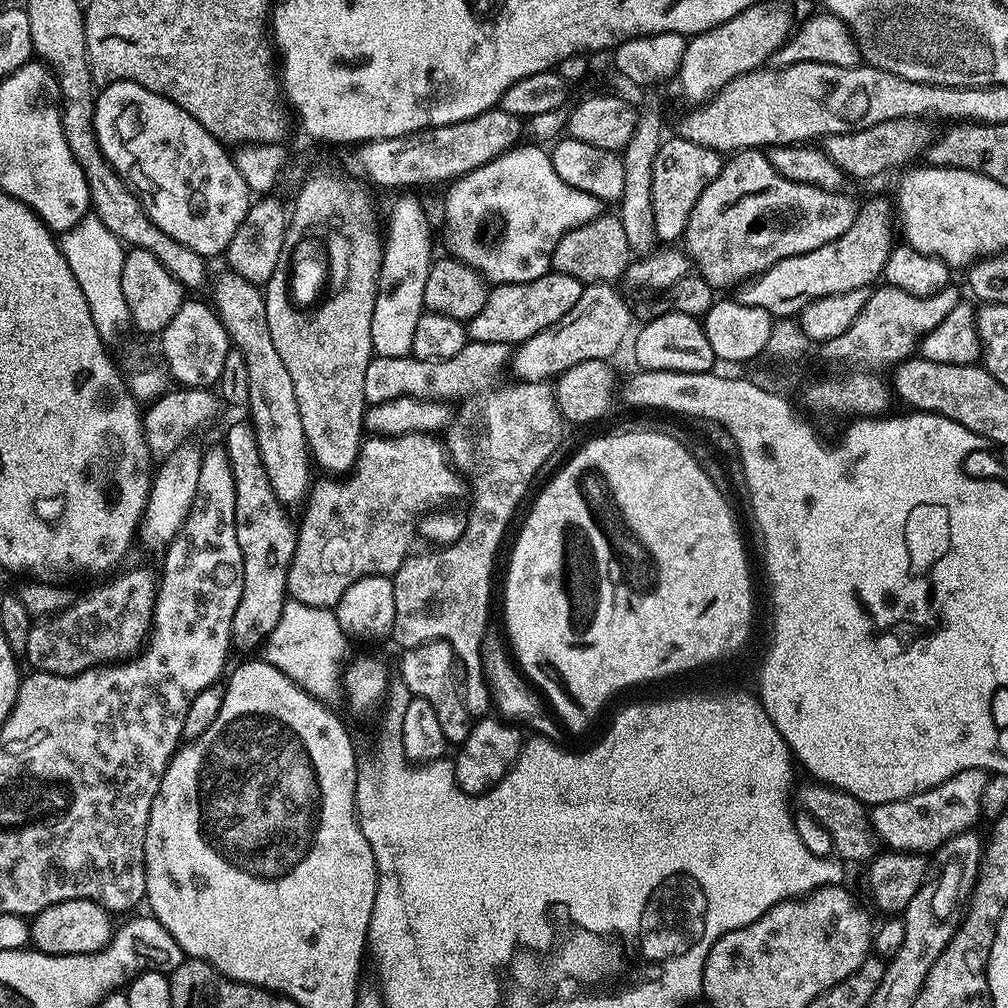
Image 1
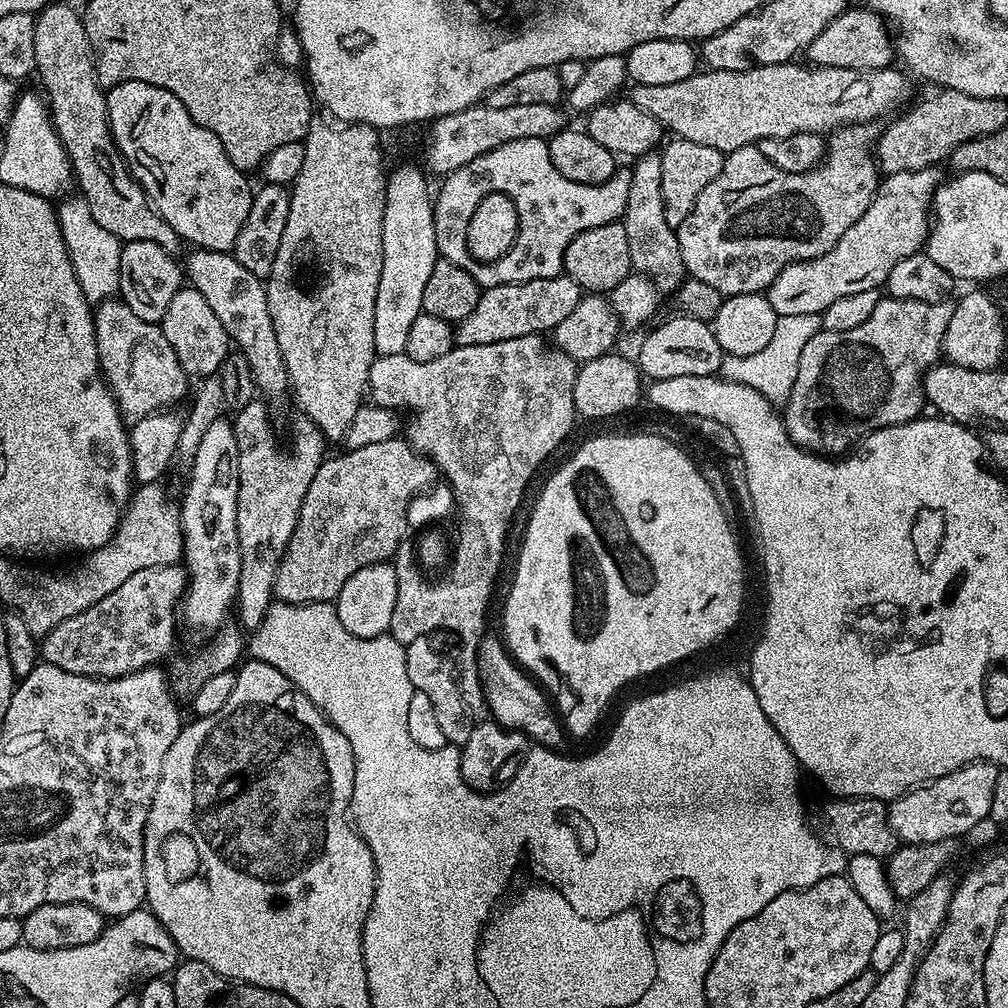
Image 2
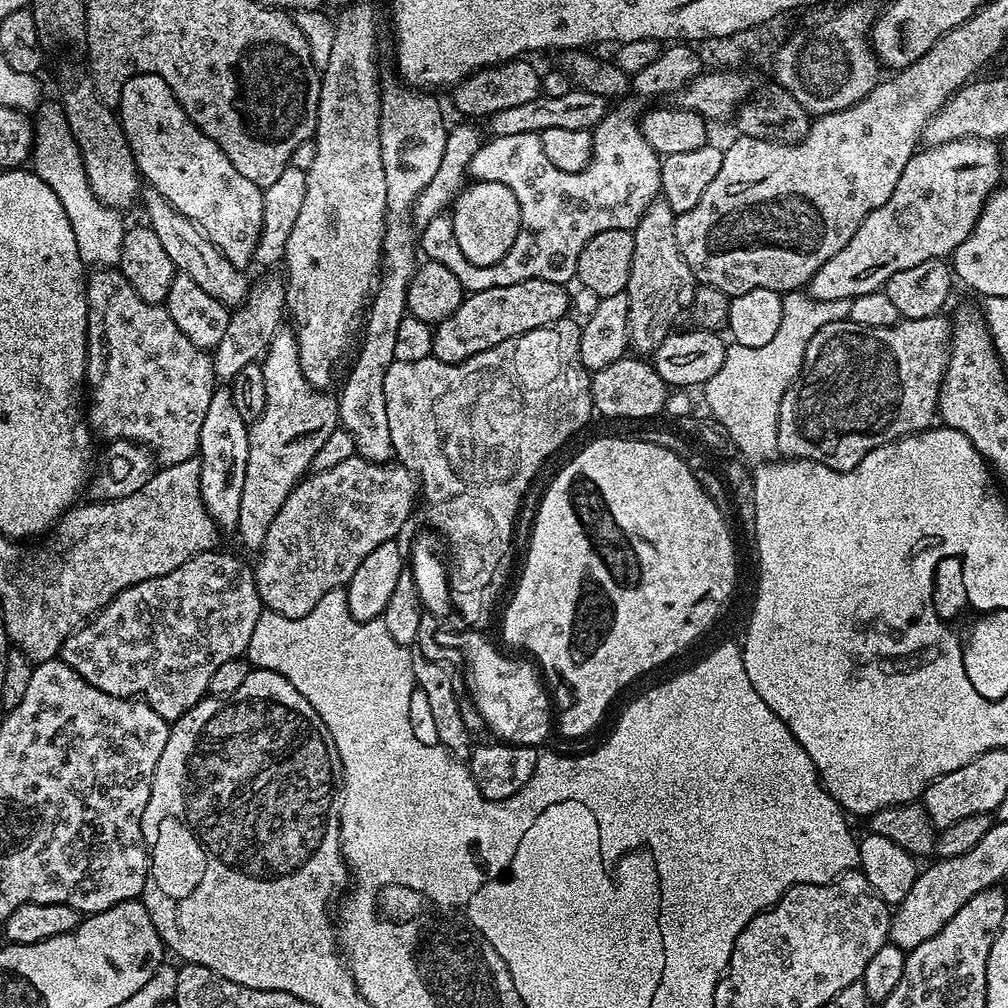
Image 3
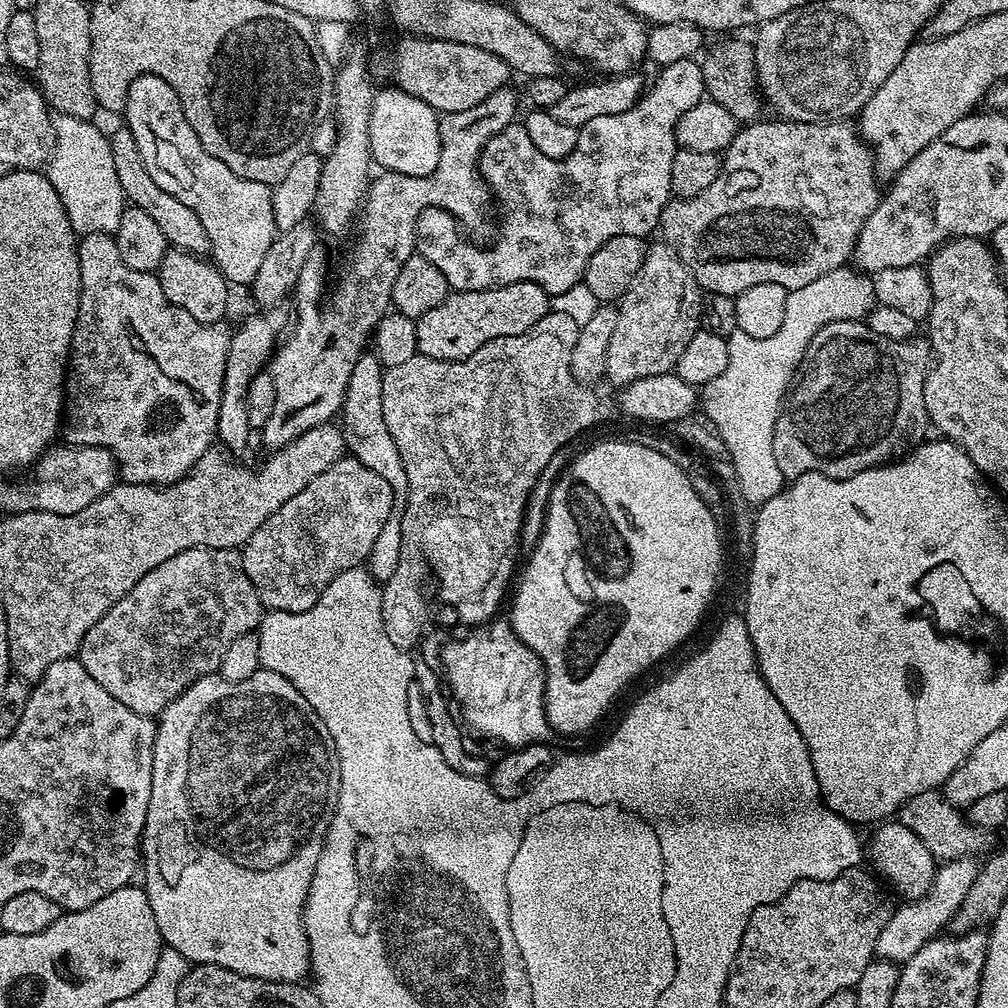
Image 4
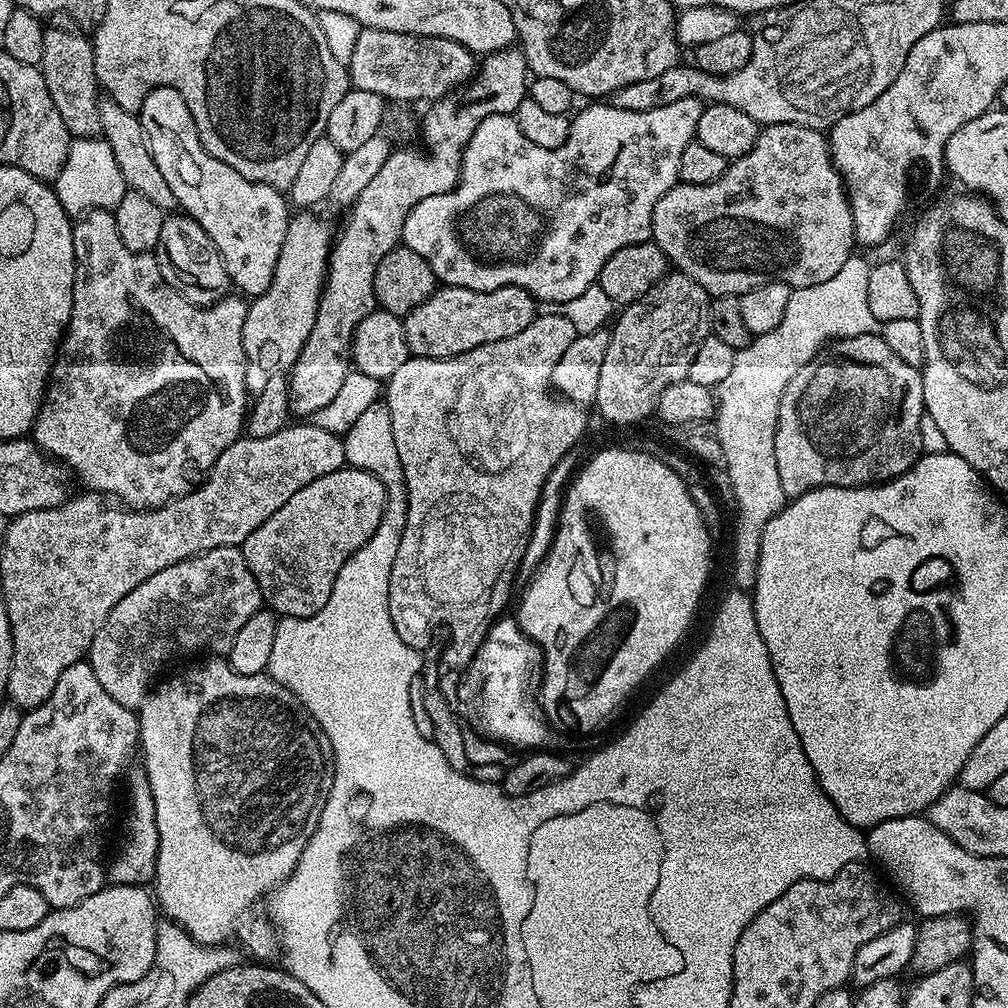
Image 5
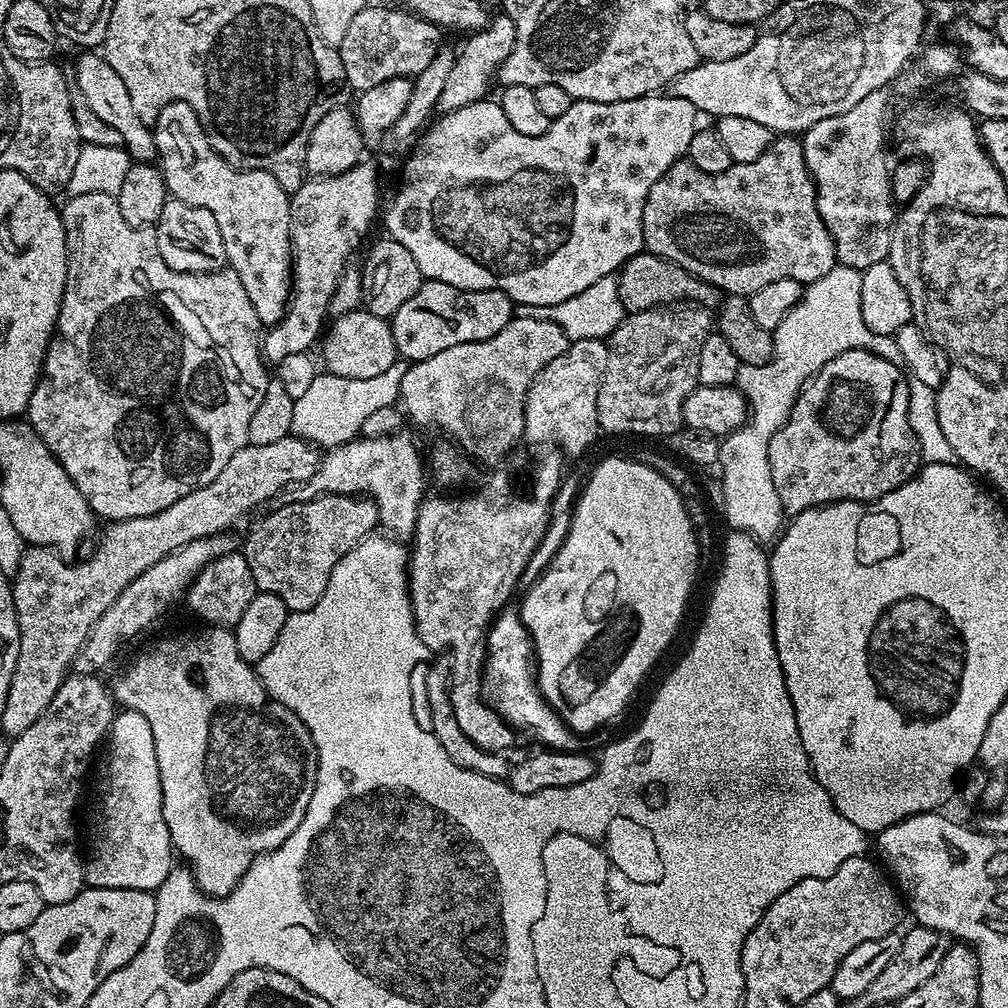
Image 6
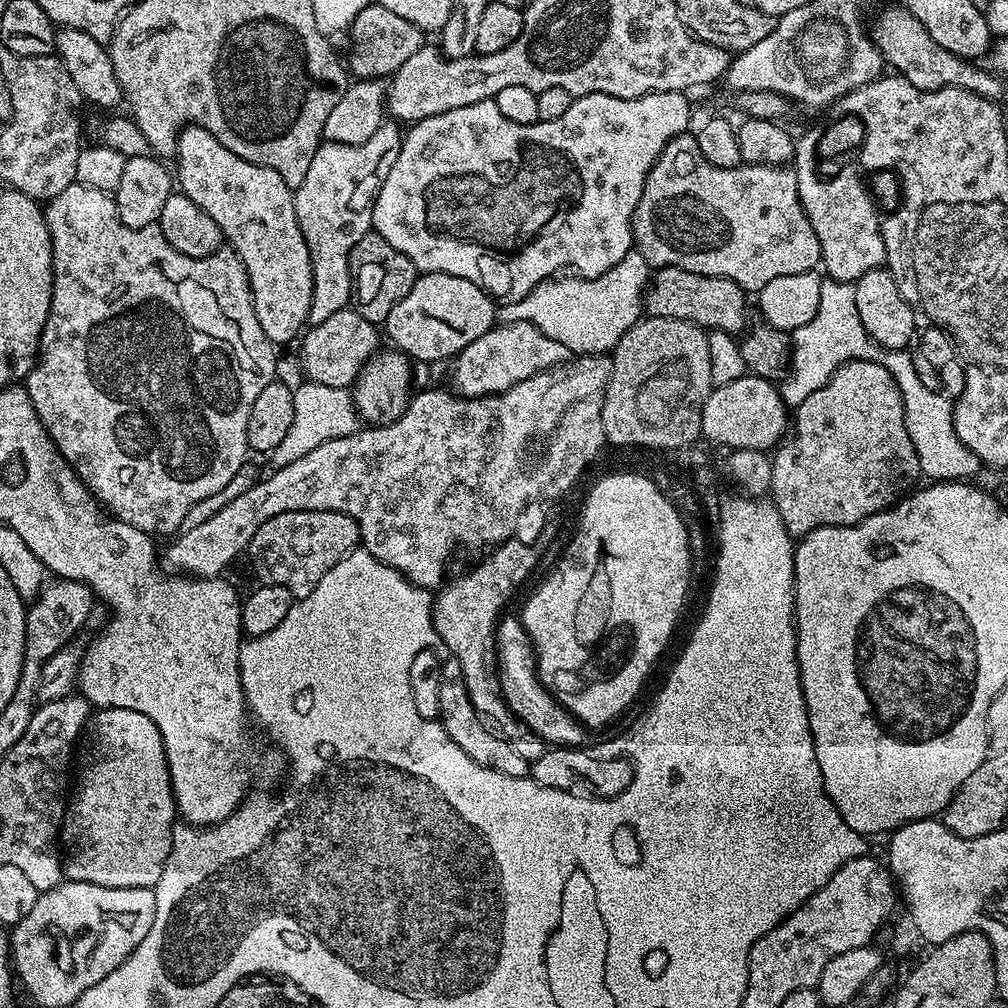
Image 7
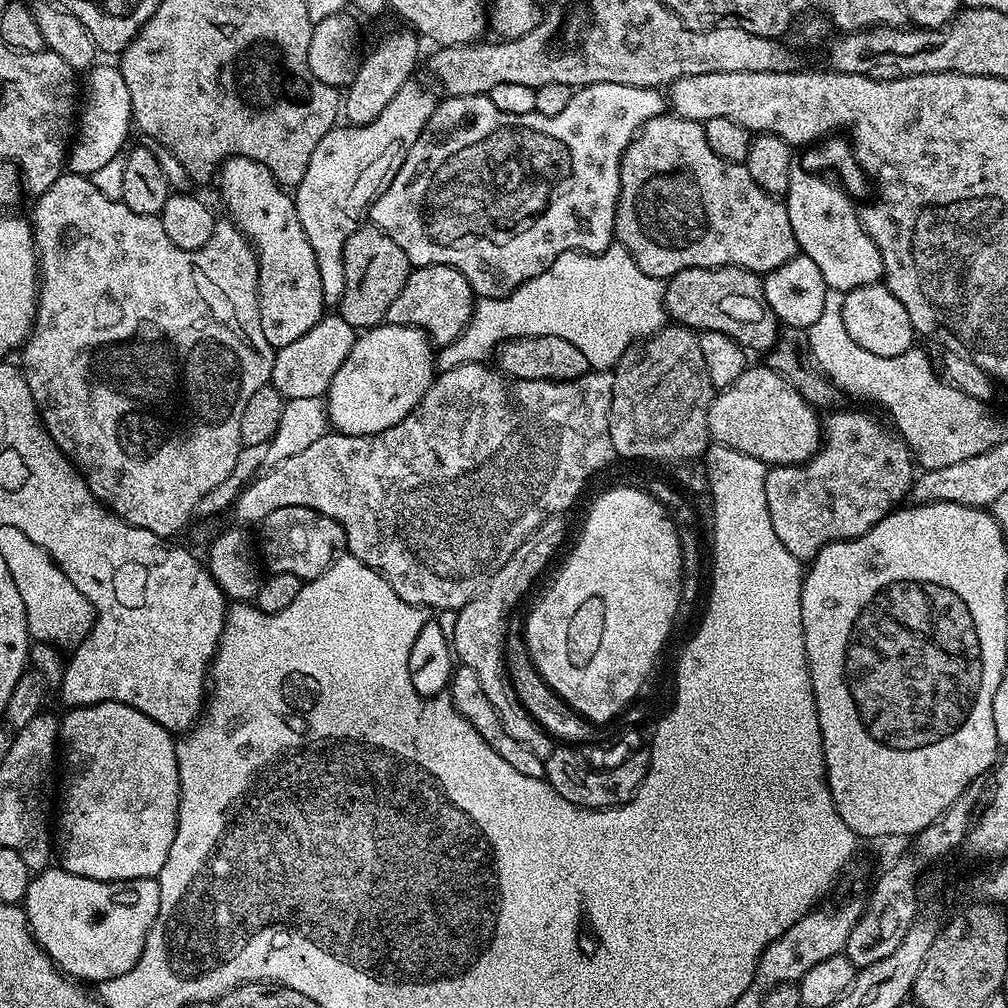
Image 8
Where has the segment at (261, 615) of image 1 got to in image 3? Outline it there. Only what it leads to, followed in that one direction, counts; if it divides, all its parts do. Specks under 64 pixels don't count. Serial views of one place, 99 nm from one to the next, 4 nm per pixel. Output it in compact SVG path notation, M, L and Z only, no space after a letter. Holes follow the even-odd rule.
M284 335L275 336L272 345L262 357L260 369L262 378L266 378L266 406L248 430L246 482L242 482L242 502L238 506L238 522L234 532L235 535L240 535L241 542L252 550L259 550L262 546L266 538L266 530L270 530L270 522L274 522L274 514L282 510L282 502L286 502L286 498L312 468L314 454L318 454L326 438L334 434L334 430L340 423L340 406L337 397L331 391L313 388L300 369L300 355L296 349L295 335Z

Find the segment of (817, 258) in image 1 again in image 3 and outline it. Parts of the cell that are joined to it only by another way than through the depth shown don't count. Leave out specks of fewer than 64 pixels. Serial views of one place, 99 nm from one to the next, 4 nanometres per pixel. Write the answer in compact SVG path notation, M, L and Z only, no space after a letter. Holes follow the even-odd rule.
M972 138L951 140L945 144L924 146L914 151L910 162L906 162L906 170L902 170L902 178L898 178L898 186L894 186L894 194L890 194L890 198L886 198L886 202L882 202L882 206L878 206L878 210L874 210L864 219L862 226L858 226L858 230L854 230L854 238L850 238L850 242L846 246L842 246L842 250L838 250L838 254L834 254L834 258L830 258L830 262L826 262L826 266L822 266L816 271L812 280L809 280L806 285L807 293L819 300L846 300L850 302L855 296L881 291L884 287L884 283L890 278L894 278L894 274L898 274L898 270L910 270L910 266L918 266L918 262L951 257L952 251L954 251L961 241L971 232L979 216L979 211L983 208L984 203L988 201L988 197L991 196L997 188L1001 187L1000 160L998 158L1000 146L1001 145L995 140Z

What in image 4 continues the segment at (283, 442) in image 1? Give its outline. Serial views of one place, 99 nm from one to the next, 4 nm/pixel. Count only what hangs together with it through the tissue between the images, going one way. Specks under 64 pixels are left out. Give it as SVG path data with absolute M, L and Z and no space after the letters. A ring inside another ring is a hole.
M120 126L116 133L111 133L112 153L114 154L114 171L118 173L118 182L122 185L124 199L131 207L146 210L154 222L158 222L158 230L166 234L169 245L181 252L192 252L196 256L204 256L209 251L208 235L202 230L202 222L198 222L198 214L178 202L154 178L150 178L150 170L146 170L146 162L142 162L142 154L138 150L138 142L133 138L127 127Z

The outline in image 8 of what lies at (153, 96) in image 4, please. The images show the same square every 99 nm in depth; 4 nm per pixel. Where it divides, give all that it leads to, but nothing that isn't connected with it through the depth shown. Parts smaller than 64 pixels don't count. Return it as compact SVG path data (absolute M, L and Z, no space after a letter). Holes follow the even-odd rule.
M230 156L218 169L220 196L228 203L227 215L238 222L250 237L259 259L258 266L258 318L262 318L262 334L273 350L280 349L302 338L308 330L317 326L326 315L322 294L322 278L318 274L318 262L314 250L310 250L310 238L302 230L295 199L272 179L270 170L245 156Z

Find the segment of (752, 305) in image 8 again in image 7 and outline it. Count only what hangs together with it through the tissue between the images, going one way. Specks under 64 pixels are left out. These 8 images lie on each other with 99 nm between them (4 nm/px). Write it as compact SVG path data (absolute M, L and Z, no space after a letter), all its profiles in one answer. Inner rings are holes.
M657 268L651 273L645 287L642 308L650 316L658 318L673 316L705 330L740 334L749 323L747 299L749 300L749 297L744 289L738 287L732 280L694 274L681 268Z

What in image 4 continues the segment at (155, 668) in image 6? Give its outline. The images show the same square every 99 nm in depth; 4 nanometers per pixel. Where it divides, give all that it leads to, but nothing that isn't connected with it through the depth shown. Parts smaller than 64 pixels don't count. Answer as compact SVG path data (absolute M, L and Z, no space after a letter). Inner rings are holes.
M256 672L246 682L223 680L219 674L204 676L194 682L156 720L154 738L154 766L150 806L146 810L146 822L142 837L142 887L150 898L150 910L154 910L154 922L158 922L161 941L167 947L178 950L192 964L213 964L226 970L234 970L250 978L262 978L270 982L303 981L310 972L308 935L304 929L304 903L308 901L310 882L322 854L324 839L340 796L340 756L334 742L322 726L322 718L314 714L310 702L282 678L282 674Z

